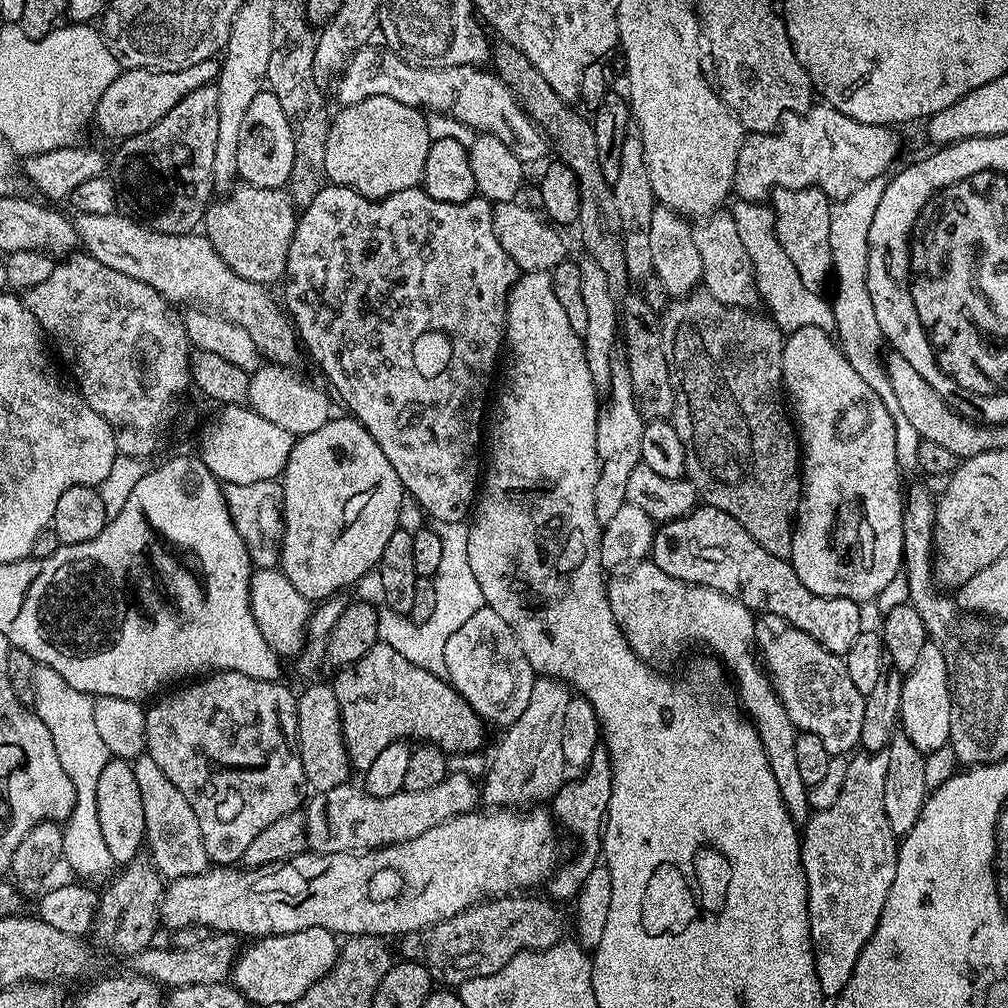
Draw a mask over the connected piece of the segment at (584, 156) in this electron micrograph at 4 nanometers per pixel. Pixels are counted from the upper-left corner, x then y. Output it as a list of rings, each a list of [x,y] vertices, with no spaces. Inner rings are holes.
[[[503,42],[491,49],[490,62],[503,84],[507,84],[522,105],[524,112],[540,127],[551,151],[556,151],[555,159],[574,170],[574,178],[578,178],[578,218],[575,227],[580,228],[580,240],[584,243],[587,259],[596,260],[606,270],[606,278],[614,290],[620,290],[630,284],[626,258],[622,250],[621,222],[618,219],[618,205],[614,203],[612,184],[606,182],[602,175],[602,166],[598,163],[598,141],[594,139],[592,121],[583,111],[575,112],[573,105],[567,100],[558,98],[554,89],[538,70],[534,70],[534,62],[522,54],[514,46]]]

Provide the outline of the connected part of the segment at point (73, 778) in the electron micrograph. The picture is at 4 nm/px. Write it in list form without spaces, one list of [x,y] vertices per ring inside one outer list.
[[[36,666],[33,670],[33,688],[34,711],[38,714],[38,718],[42,718],[42,722],[46,722],[46,730],[50,730],[50,734],[54,738],[54,750],[58,750],[58,762],[62,762],[62,770],[66,770],[66,775],[70,778],[70,782],[74,784],[74,810],[68,816],[67,820],[63,821],[62,827],[64,829],[64,837],[62,838],[62,850],[64,851],[63,863],[69,864],[74,871],[77,872],[77,877],[88,878],[84,876],[104,876],[111,868],[114,868],[114,861],[110,854],[110,846],[106,846],[106,842],[102,838],[102,829],[98,827],[98,806],[96,805],[96,790],[98,788],[98,774],[102,774],[102,766],[106,766],[106,762],[110,759],[108,751],[106,750],[106,742],[102,742],[101,736],[98,734],[94,723],[94,706],[92,705],[93,697],[87,696],[82,690],[74,690],[74,686],[70,686],[70,682],[66,682],[66,678],[62,678],[62,674],[58,674],[58,670],[53,668],[46,668],[43,666]]]

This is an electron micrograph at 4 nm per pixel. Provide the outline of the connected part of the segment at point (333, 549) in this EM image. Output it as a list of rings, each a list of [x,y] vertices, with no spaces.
[[[330,418],[326,426],[293,443],[280,480],[284,495],[284,536],[280,540],[278,567],[290,586],[313,602],[335,597],[379,565],[382,550],[386,550],[386,542],[390,542],[390,534],[401,527],[400,507],[406,501],[402,482],[398,474],[394,474],[390,458],[382,454],[382,446],[374,442],[355,418],[336,419]]]

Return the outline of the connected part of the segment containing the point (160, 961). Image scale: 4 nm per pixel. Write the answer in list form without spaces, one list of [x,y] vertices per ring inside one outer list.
[[[217,932],[205,935],[200,944],[190,950],[178,950],[171,946],[156,947],[149,946],[136,953],[134,957],[135,975],[147,976],[148,979],[155,980],[165,989],[171,990],[194,986],[195,984],[219,984],[227,981],[232,975],[236,958],[242,951],[242,940],[234,932]]]

